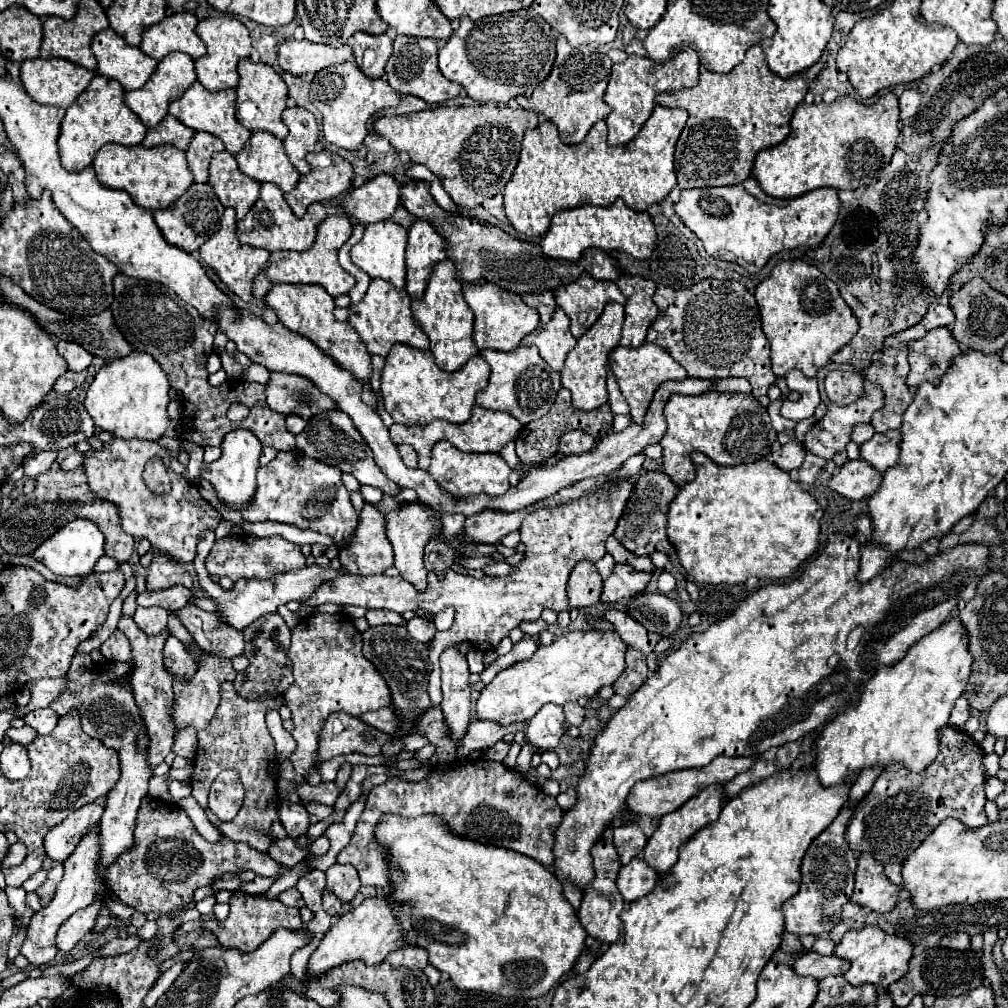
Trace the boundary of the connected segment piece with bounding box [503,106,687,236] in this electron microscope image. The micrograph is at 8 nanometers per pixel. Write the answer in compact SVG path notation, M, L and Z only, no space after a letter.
M655 106L641 132L621 146L607 144L605 122L597 122L587 138L575 146L563 144L551 122L527 130L521 144L519 164L503 190L507 220L519 234L543 236L551 226L553 214L567 208L579 208L585 204L611 206L617 198L623 198L631 210L645 212L651 204L663 202L677 186L673 150L685 122L685 110Z

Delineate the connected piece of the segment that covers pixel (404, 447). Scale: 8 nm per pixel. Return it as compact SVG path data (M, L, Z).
M399 444L397 450L399 450L399 456L401 456L401 460L403 460L403 464L407 468L415 468L417 466L417 454L409 444Z

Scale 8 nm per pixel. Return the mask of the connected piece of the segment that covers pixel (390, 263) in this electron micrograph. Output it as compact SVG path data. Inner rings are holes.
M391 220L367 224L363 238L349 252L351 262L363 272L367 272L371 278L383 278L399 290L405 286L405 244L407 244L407 230L403 226Z

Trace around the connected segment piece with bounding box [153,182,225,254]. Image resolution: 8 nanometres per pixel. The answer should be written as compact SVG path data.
M203 182L203 184L193 184L177 202L171 204L171 208L167 210L157 210L153 214L155 218L155 224L157 228L161 230L163 238L171 244L171 246L177 246L181 250L187 250L189 254L199 250L203 242L207 242L217 230L219 230L219 224L221 224L221 216L223 216L223 204L219 202L217 194L213 192L213 188Z

